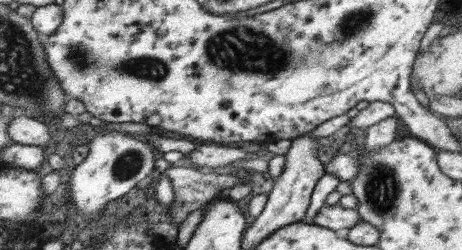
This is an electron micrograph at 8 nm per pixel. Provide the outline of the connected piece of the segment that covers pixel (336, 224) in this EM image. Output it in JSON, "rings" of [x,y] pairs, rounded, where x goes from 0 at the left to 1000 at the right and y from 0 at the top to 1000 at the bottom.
{"rings":[[[734,812],[701,816],[682,856],[677,880],[680,900],[716,916],[729,932],[749,932],[786,888],[773,832],[747,832]]]}

